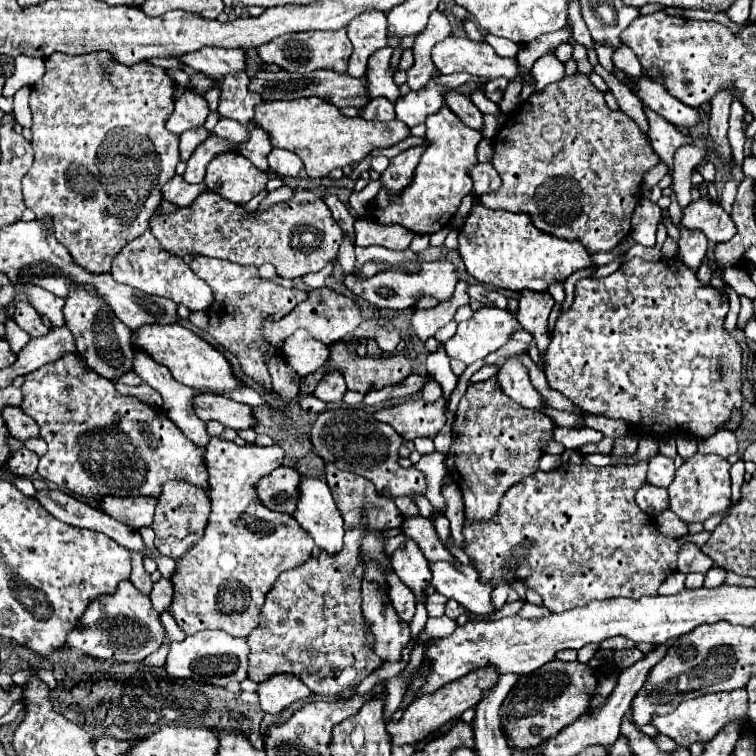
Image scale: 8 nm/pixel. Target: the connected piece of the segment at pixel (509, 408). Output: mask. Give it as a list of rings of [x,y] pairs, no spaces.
[[[497,378],[471,384],[467,388],[467,392],[463,394],[463,398],[459,402],[455,422],[453,422],[453,444],[447,452],[447,470],[453,476],[453,480],[457,482],[457,486],[461,486],[461,494],[463,494],[463,502],[465,502],[465,518],[469,522],[491,520],[499,508],[501,496],[513,484],[531,476],[539,468],[539,458],[543,454],[541,446],[553,440],[553,428],[555,428],[553,420],[547,418],[545,414],[527,410],[527,408],[511,402],[511,398],[507,398],[499,390]]]

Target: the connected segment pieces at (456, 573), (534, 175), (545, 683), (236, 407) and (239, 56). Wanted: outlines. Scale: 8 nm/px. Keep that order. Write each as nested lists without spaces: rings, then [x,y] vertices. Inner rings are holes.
[[[429,562],[431,586],[445,598],[453,598],[473,614],[493,614],[491,592],[493,584],[479,582],[479,574],[471,566],[451,562]]]
[[[573,74],[573,76],[567,76],[555,84],[549,84],[543,92],[533,92],[519,108],[519,112],[511,114],[505,124],[499,128],[497,136],[493,138],[493,168],[497,170],[499,178],[501,178],[501,188],[491,192],[491,194],[483,194],[479,196],[479,202],[491,210],[509,210],[509,212],[525,212],[531,216],[533,224],[543,230],[543,232],[549,232],[553,236],[561,236],[565,240],[579,240],[591,254],[597,254],[597,252],[609,252],[613,250],[631,230],[631,216],[633,216],[633,210],[639,202],[639,190],[641,190],[641,180],[643,180],[643,174],[657,164],[659,156],[655,154],[655,150],[649,146],[647,138],[641,134],[639,126],[625,114],[625,112],[613,112],[607,104],[605,104],[605,98],[603,94],[591,84],[591,80],[583,74]]]
[[[555,660],[535,670],[535,674],[519,676],[517,684],[511,688],[501,706],[501,728],[507,744],[511,748],[525,750],[527,746],[539,746],[543,738],[553,738],[559,734],[559,730],[563,730],[563,726],[569,726],[585,712],[595,686],[595,670],[579,662]]]
[[[203,394],[193,400],[195,414],[203,420],[217,420],[227,428],[233,430],[245,430],[245,428],[255,428],[255,418],[251,416],[251,406],[229,400],[225,396],[213,396],[213,394]]]
[[[207,46],[203,50],[195,50],[195,54],[181,54],[177,60],[181,64],[193,68],[195,72],[223,78],[225,74],[235,74],[245,68],[245,52],[243,50],[223,50],[217,46]]]

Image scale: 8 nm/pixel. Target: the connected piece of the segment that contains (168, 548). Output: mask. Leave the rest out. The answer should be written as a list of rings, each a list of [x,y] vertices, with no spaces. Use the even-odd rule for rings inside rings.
[[[165,482],[159,494],[159,506],[155,508],[155,524],[151,524],[155,532],[155,546],[161,554],[179,560],[183,554],[195,546],[199,536],[207,526],[209,516],[209,496],[203,488],[191,486],[189,482]]]

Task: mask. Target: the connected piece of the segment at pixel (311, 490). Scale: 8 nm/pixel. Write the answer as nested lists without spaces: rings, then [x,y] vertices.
[[[301,476],[299,482],[299,506],[293,516],[315,540],[315,544],[337,554],[343,546],[343,518],[333,502],[331,490],[323,478]]]

